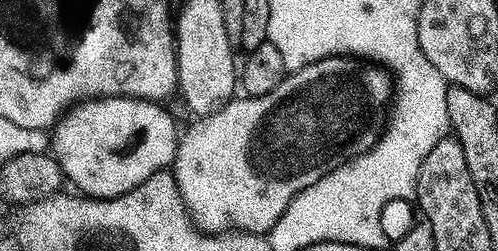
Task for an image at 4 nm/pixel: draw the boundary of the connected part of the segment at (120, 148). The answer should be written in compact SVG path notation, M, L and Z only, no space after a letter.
M103 96L75 104L52 129L52 155L65 172L65 179L87 198L111 200L140 186L157 172L167 171L178 155L180 128L162 107L161 103L136 96Z

